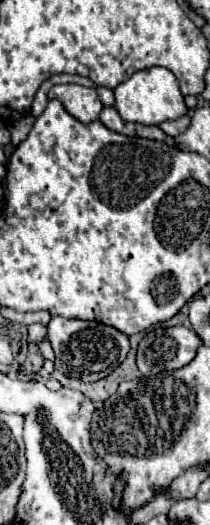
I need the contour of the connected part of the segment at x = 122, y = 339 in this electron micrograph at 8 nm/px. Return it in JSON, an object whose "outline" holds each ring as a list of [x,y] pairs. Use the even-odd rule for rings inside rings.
{"outline":[[[51,317],[47,329],[47,339],[55,351],[55,369],[81,381],[99,381],[107,377],[125,361],[129,351],[129,337],[125,333],[97,321]]]}

